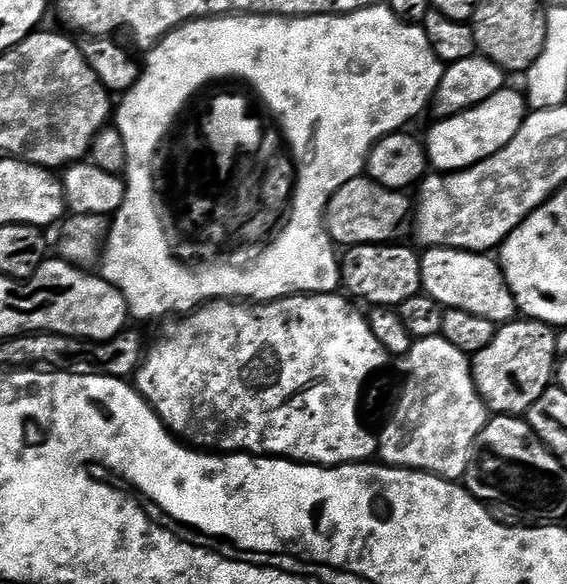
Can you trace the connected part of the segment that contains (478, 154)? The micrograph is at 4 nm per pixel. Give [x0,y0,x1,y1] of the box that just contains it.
[425,90,529,173]

